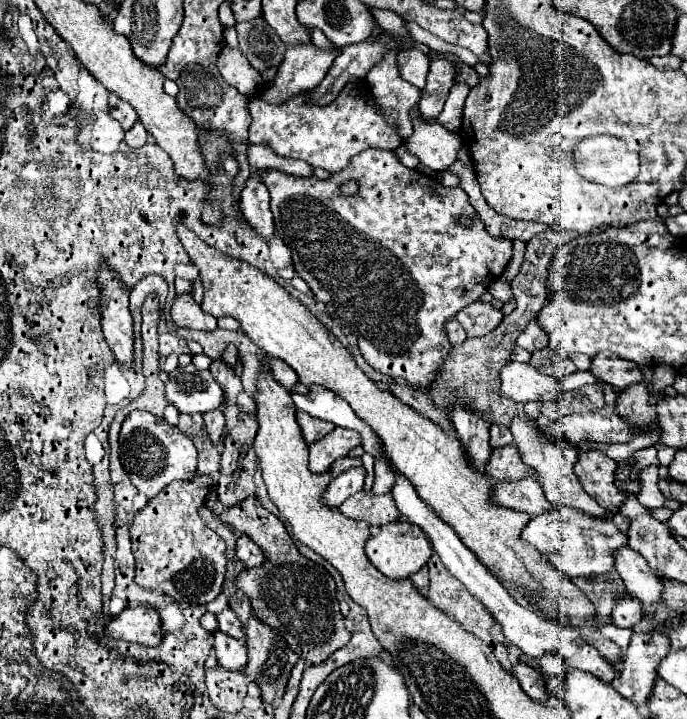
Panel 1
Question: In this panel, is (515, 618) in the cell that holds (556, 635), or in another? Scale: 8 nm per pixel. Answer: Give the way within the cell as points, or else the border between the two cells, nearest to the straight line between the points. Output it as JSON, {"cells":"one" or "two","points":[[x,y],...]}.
{"cells":"one","points":[[536,627]]}

